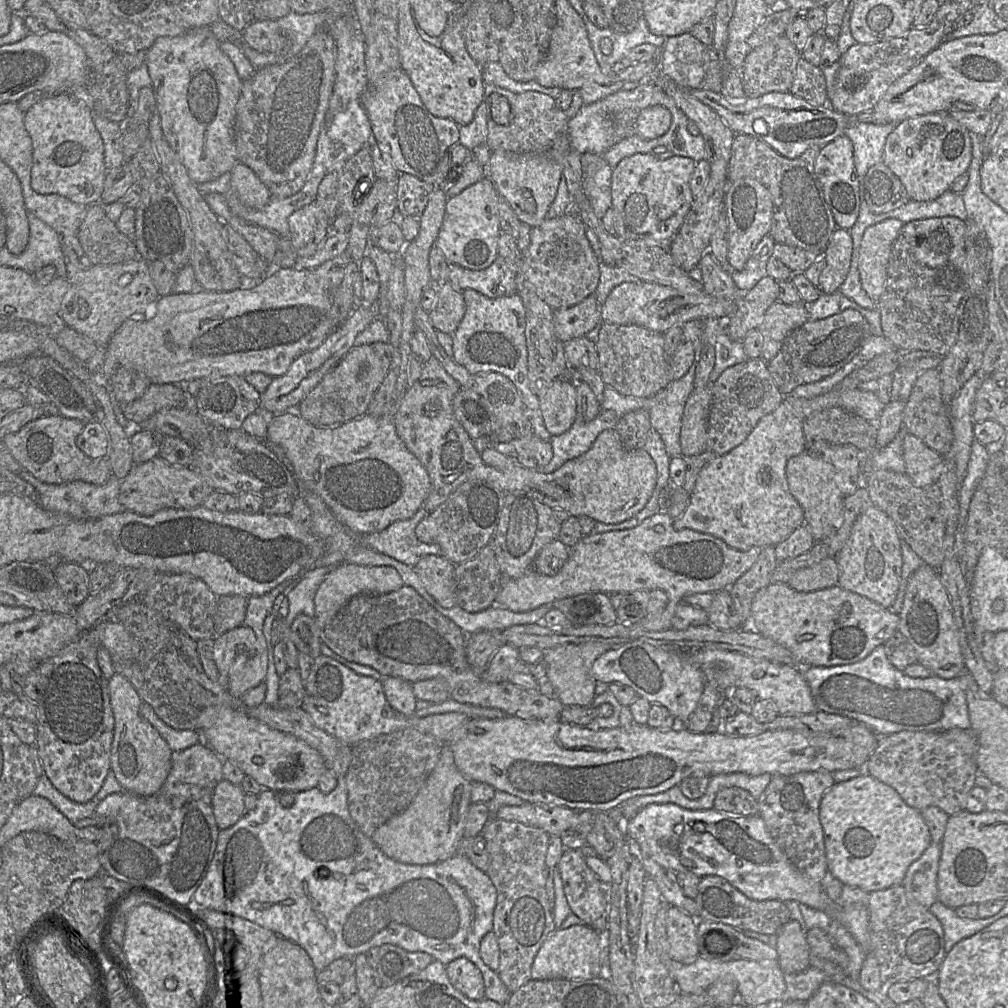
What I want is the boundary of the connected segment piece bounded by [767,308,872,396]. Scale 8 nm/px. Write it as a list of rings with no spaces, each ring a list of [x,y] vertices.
[[[846,309],[819,320],[808,320],[785,339],[778,354],[767,362],[768,370],[782,395],[796,387],[820,381],[845,366],[871,336],[870,325],[855,309]]]

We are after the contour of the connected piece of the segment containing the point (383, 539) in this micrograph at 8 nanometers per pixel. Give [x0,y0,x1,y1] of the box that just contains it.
[357,507,442,567]

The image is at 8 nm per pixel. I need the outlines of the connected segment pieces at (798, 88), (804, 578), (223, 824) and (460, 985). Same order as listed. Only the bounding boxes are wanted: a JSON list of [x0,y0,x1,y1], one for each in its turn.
[[789,57,828,105],[787,557,839,592],[212,779,245,830],[446,958,485,1000]]

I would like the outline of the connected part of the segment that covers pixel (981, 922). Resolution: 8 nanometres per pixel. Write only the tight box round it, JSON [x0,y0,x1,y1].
[929,900,999,953]

